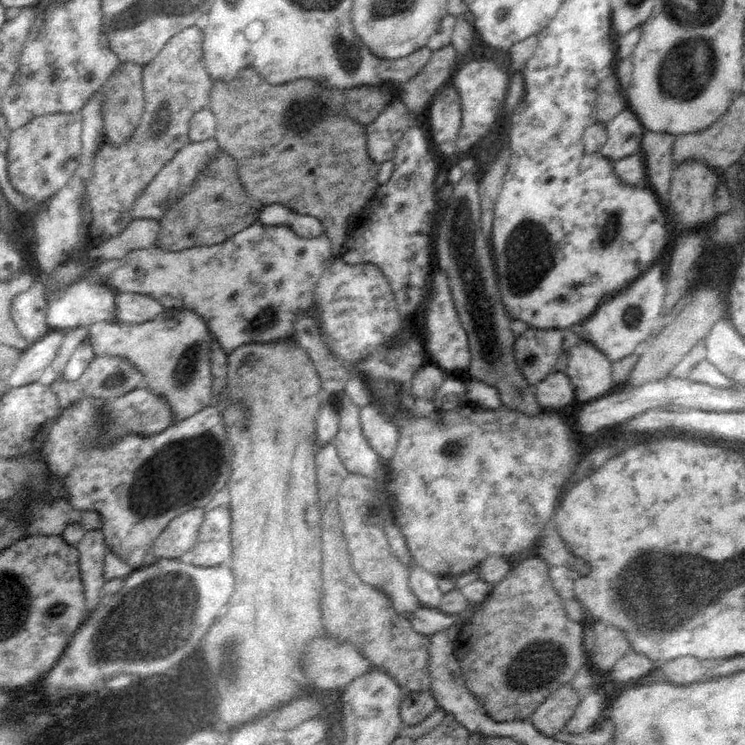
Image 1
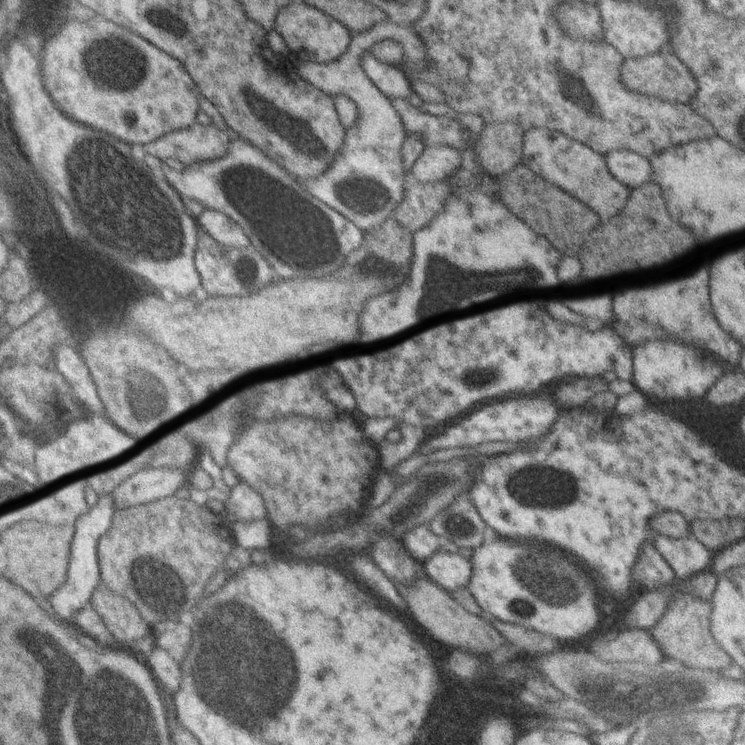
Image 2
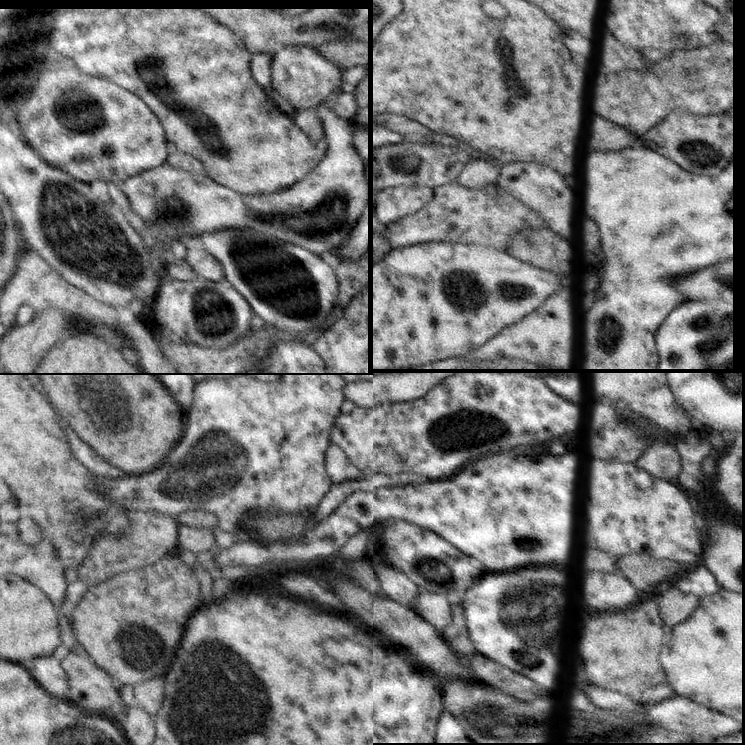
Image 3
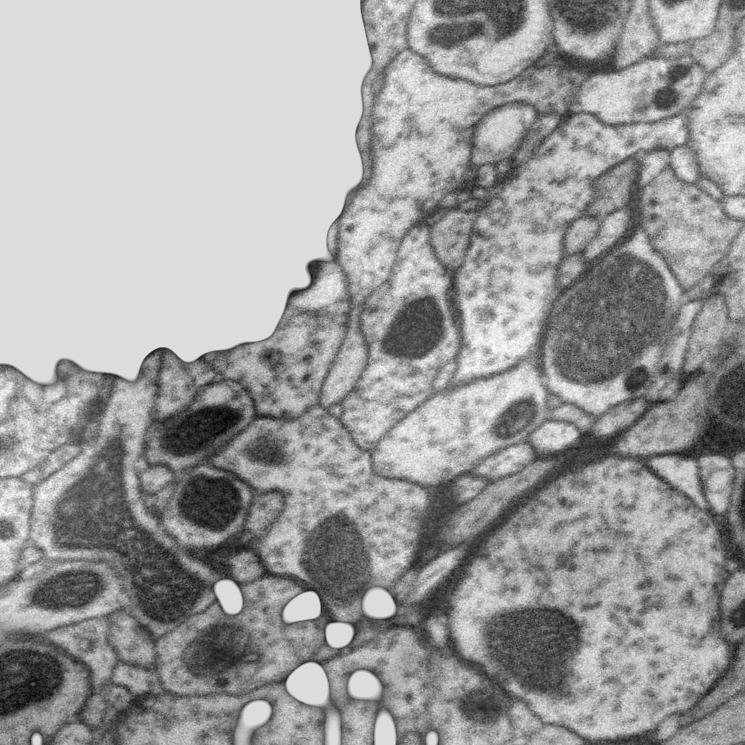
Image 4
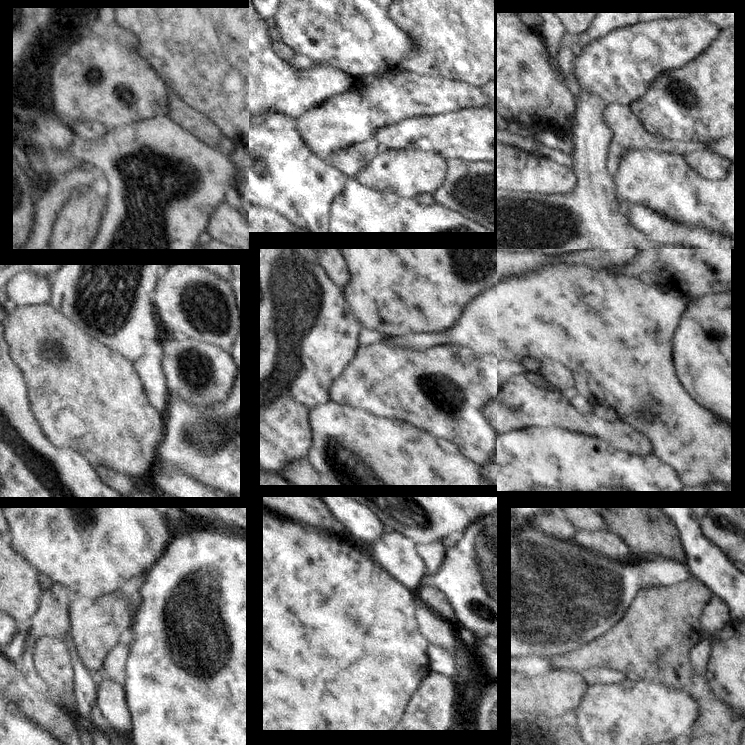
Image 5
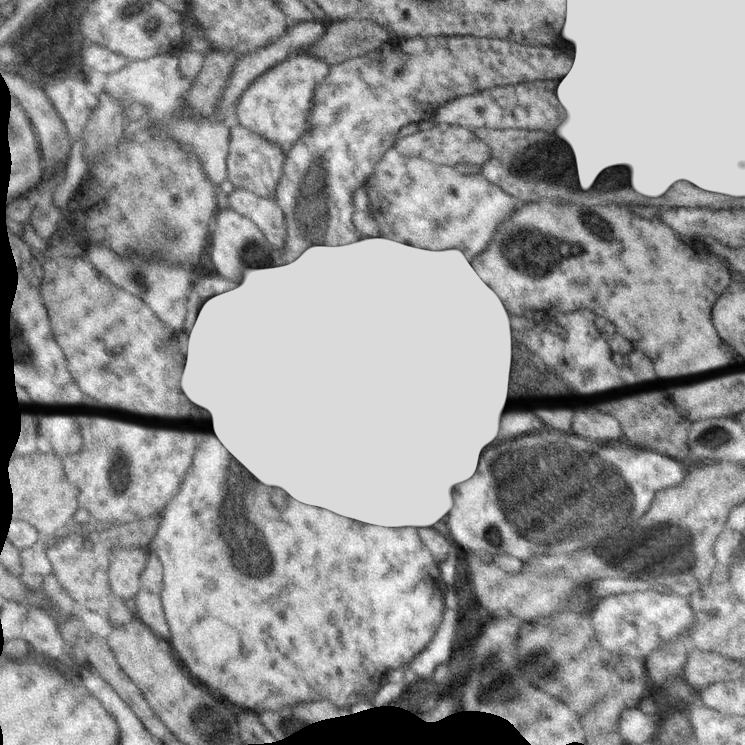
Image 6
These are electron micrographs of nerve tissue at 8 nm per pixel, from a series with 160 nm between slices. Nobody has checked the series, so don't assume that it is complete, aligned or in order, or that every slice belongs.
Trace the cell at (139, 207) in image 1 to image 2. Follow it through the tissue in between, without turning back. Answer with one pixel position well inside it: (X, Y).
(551, 157)

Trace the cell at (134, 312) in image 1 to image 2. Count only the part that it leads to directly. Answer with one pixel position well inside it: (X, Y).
(434, 165)

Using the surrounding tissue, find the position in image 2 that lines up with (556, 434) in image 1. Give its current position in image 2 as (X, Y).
(390, 553)

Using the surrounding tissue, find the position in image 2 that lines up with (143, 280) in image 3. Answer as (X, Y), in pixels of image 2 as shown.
(171, 244)

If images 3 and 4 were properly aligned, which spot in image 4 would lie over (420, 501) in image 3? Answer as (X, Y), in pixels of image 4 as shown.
(461, 392)

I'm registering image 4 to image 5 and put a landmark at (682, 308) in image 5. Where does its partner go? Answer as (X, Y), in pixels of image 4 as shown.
(418, 63)

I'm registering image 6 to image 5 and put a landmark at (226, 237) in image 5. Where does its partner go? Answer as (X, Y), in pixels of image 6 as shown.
(241, 180)

